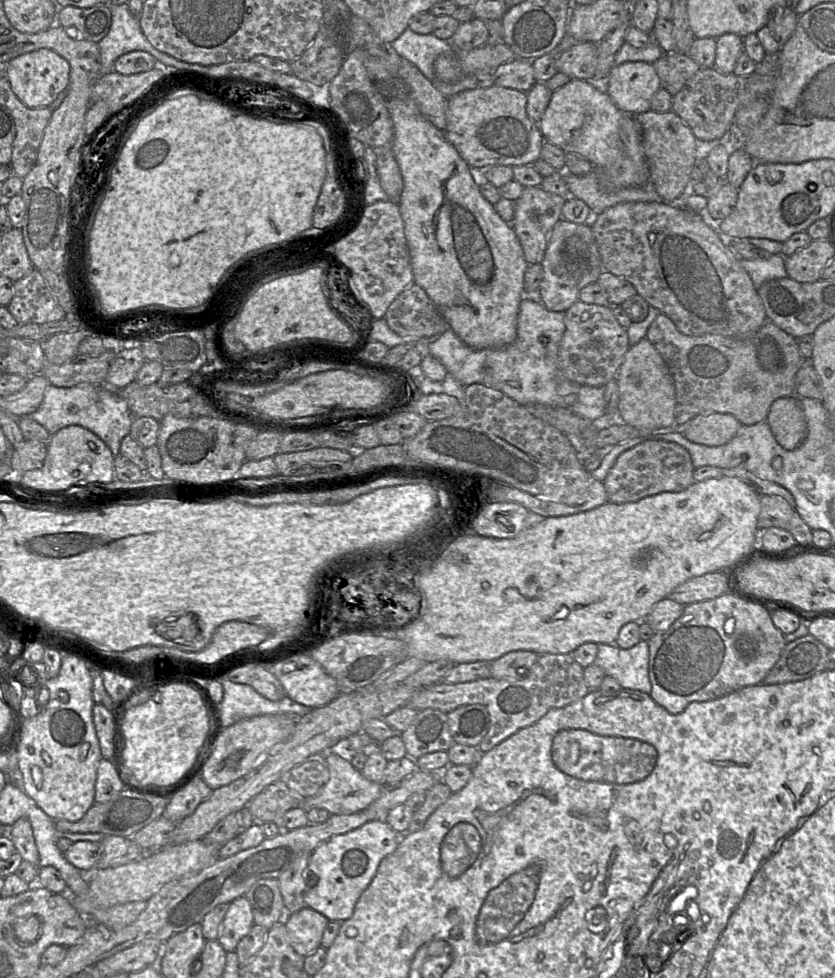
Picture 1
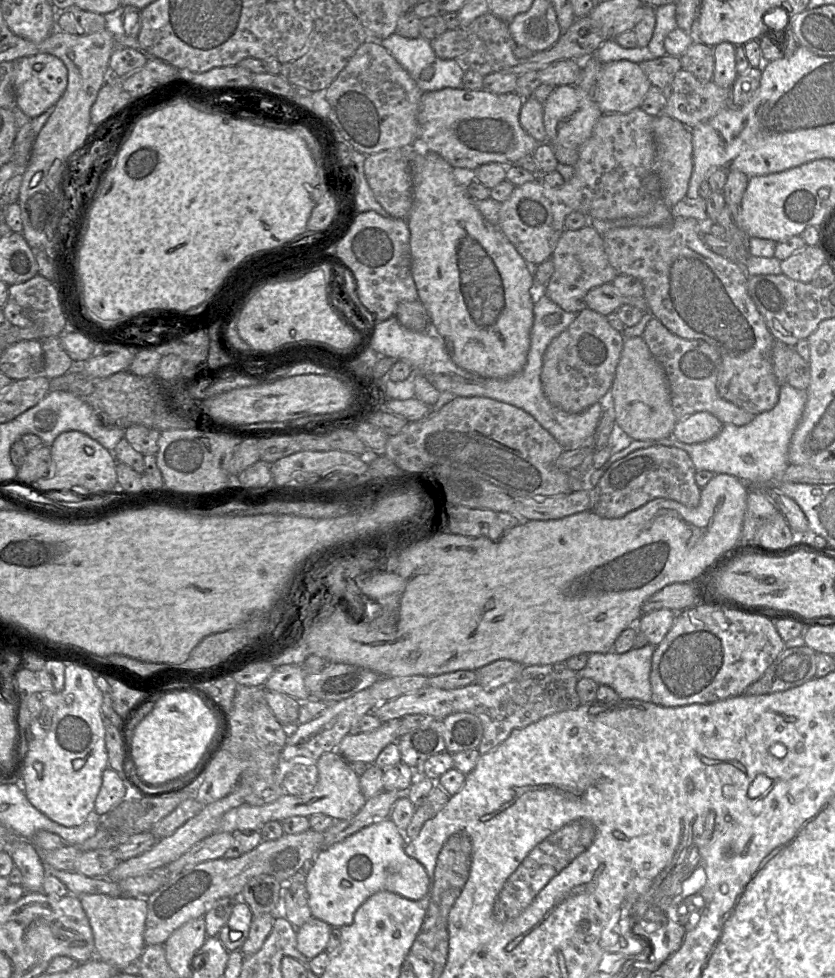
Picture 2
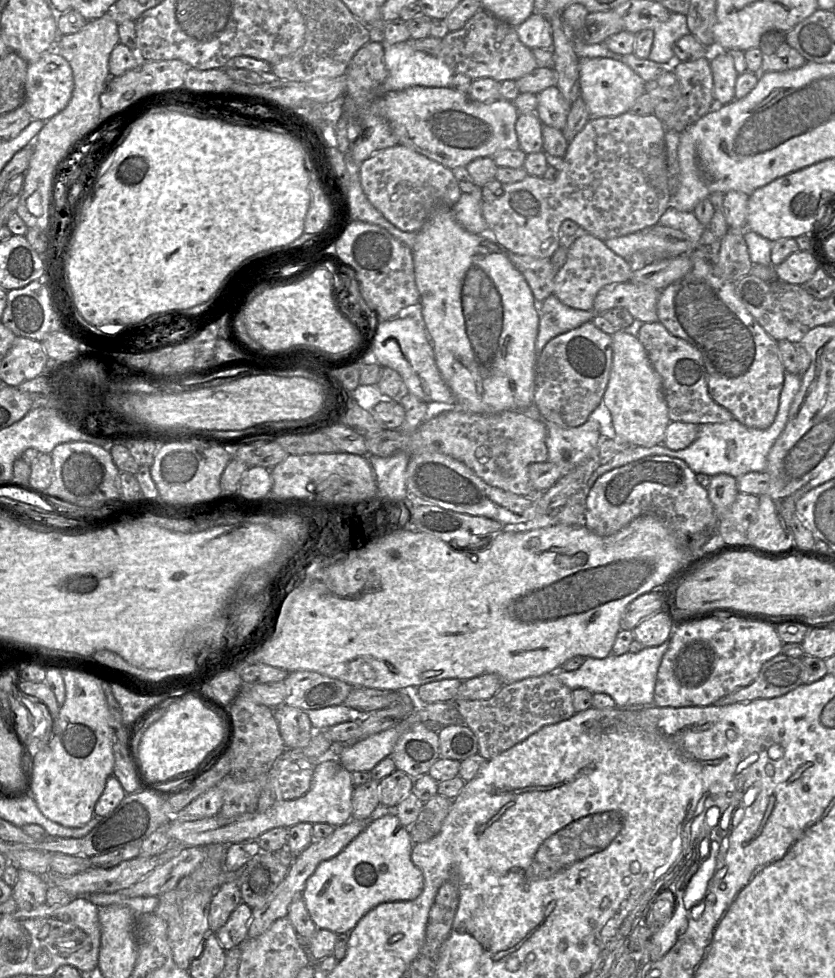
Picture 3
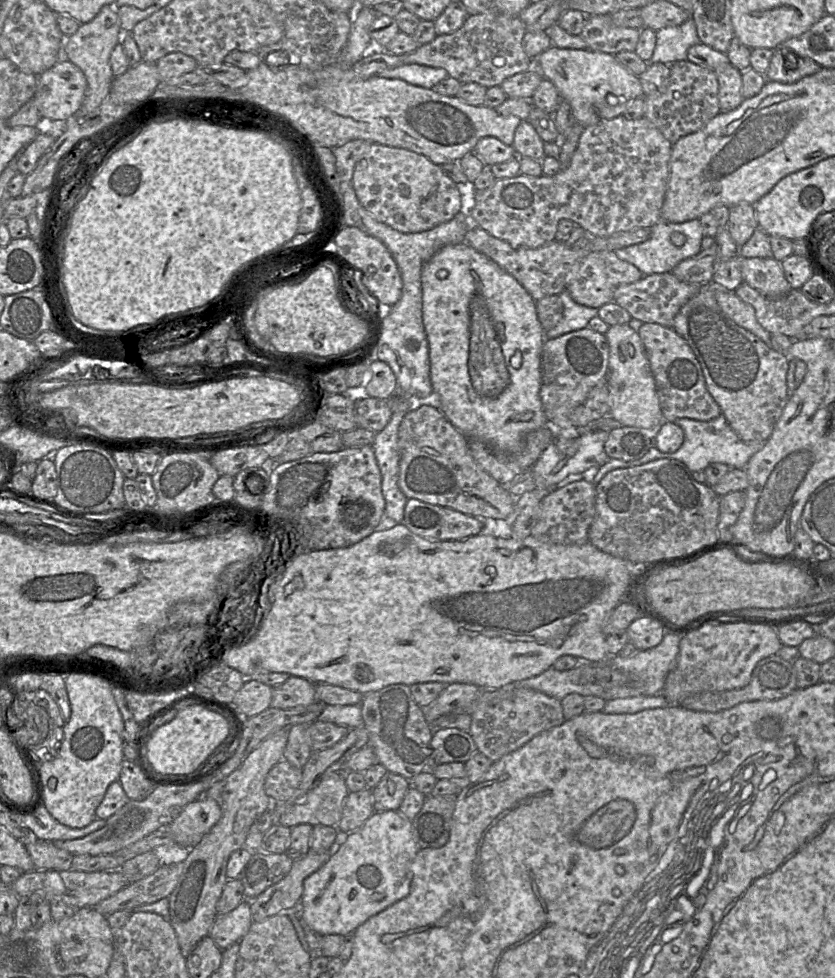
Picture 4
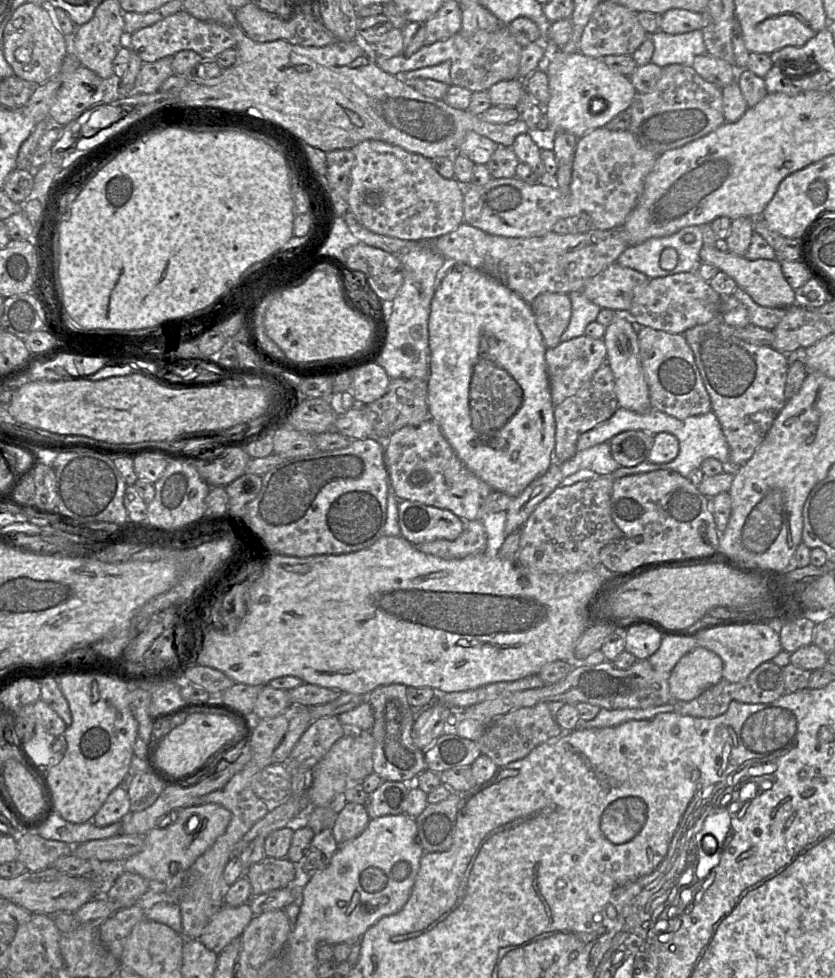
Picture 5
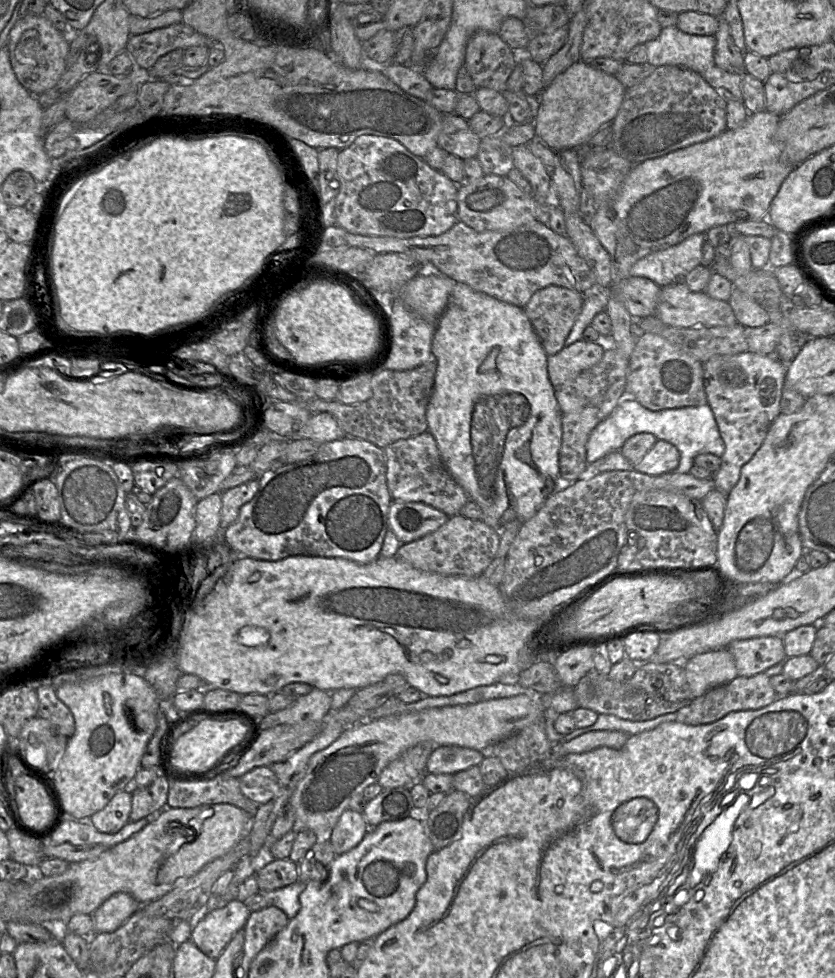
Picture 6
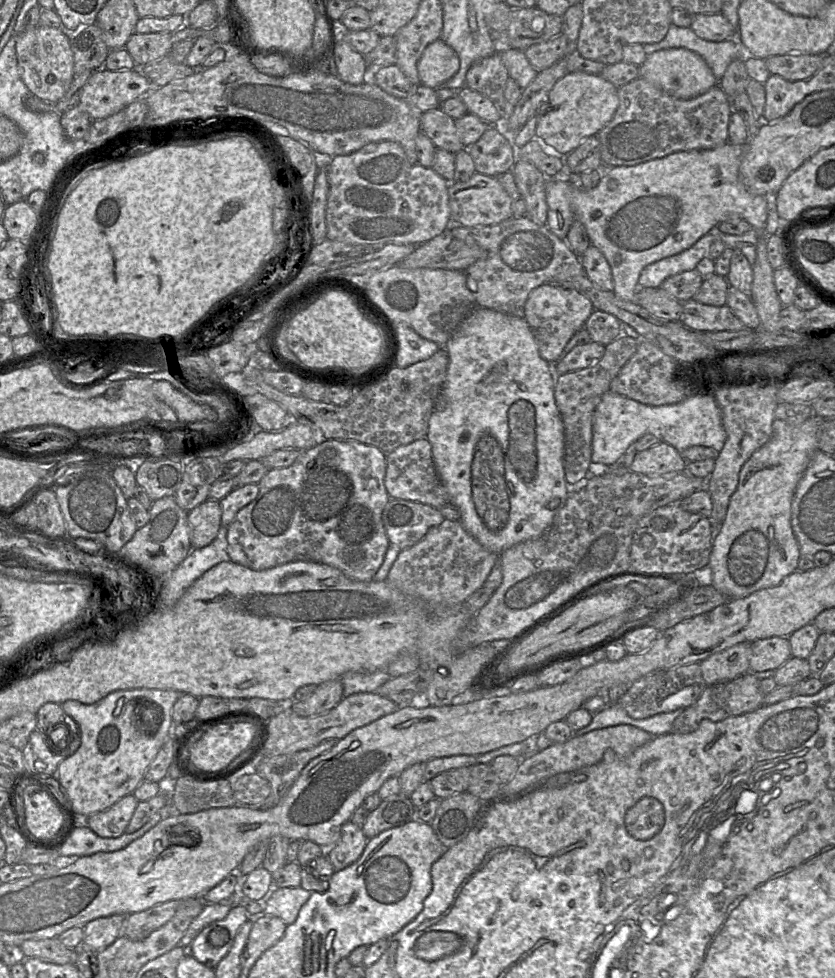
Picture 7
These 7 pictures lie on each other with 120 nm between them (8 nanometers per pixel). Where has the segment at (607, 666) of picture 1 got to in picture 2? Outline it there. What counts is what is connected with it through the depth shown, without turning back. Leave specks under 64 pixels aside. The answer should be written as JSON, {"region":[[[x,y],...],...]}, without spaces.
{"region":[[[648,643],[641,648],[633,648],[622,654],[613,650],[606,653],[589,653],[586,666],[576,672],[578,680],[580,678],[590,678],[599,685],[610,686],[617,692],[620,699],[637,699],[651,702],[650,672],[654,649],[655,646]]]}

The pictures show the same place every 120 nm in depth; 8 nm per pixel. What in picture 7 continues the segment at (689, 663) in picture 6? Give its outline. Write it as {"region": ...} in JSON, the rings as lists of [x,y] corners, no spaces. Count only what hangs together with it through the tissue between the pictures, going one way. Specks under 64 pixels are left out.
{"region":[[[742,642],[701,661],[706,686],[727,682],[749,672],[751,650],[751,643]]]}

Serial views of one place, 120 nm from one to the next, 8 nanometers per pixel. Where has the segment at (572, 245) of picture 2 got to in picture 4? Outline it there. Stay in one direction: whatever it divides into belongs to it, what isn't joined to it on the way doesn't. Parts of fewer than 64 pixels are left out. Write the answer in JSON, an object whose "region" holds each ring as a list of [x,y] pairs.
{"region":[[[597,251],[590,253],[574,265],[568,275],[565,290],[577,304],[598,309],[604,304],[613,302],[617,287],[637,282],[643,276],[636,266],[619,259],[614,251]]]}

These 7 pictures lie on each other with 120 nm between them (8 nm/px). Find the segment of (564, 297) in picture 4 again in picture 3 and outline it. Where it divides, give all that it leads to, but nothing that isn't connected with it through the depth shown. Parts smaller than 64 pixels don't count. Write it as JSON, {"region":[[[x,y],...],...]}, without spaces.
{"region":[[[550,295],[538,305],[538,315],[539,325],[535,342],[537,357],[552,338],[591,321],[596,313],[593,310],[568,307],[561,303],[556,296]]]}

